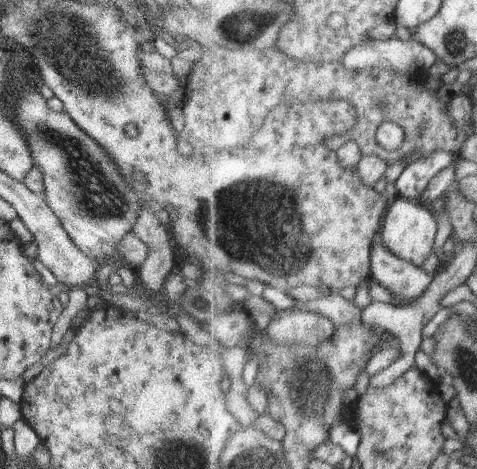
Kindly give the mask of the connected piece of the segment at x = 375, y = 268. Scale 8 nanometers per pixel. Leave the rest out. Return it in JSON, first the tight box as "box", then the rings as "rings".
{"box":[371,232,435,304],"rings":[[[377,232],[371,246],[372,279],[386,288],[399,304],[407,304],[409,300],[419,299],[433,282],[435,274],[424,272],[419,266],[399,258],[387,248],[383,242],[382,232]]]}

